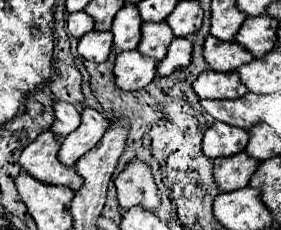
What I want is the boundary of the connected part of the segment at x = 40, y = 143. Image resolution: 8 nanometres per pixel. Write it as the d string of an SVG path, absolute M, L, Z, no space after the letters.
M43 131L29 147L23 149L19 165L37 181L47 185L63 185L77 191L83 185L73 167L65 167L57 159L59 143L51 131Z

